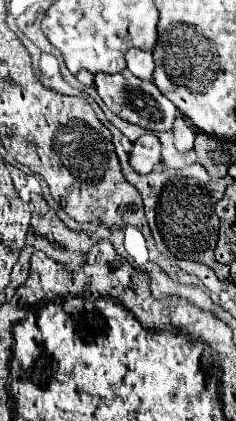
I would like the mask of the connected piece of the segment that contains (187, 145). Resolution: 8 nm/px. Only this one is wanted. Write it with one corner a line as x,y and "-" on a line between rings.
177,117
175,127
173,127
173,143
175,143
177,151
181,151
181,153
191,151
193,149
193,139
195,139
193,129
185,123
183,117

